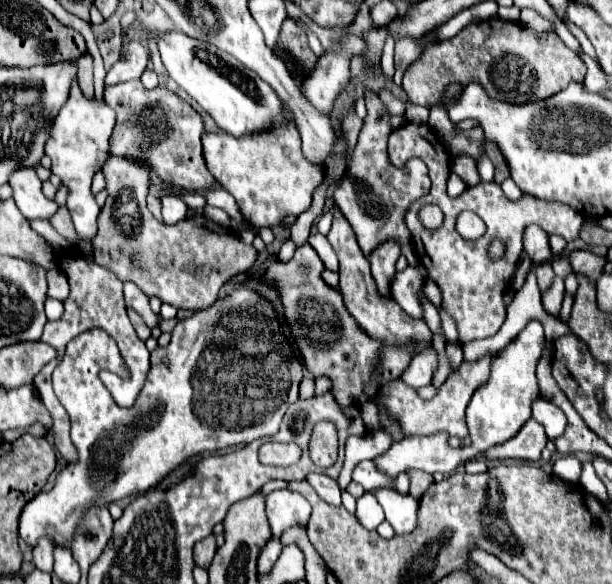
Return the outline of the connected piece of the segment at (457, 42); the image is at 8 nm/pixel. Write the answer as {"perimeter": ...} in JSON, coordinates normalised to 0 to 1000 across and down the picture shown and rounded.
{"perimeter":[[[820,31],[765,41],[742,65],[696,82],[696,96],[686,96],[660,127],[660,154],[667,171],[683,182],[706,185],[725,175],[729,151],[735,144],[781,140],[801,168],[814,168],[833,178],[856,178],[889,171],[931,140],[951,140],[958,130],[958,110],[928,82],[908,58],[876,65],[866,51],[843,38]]]}

